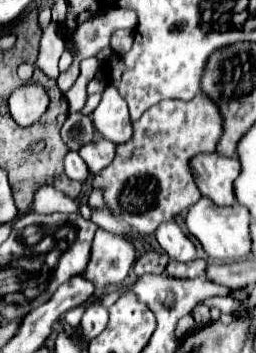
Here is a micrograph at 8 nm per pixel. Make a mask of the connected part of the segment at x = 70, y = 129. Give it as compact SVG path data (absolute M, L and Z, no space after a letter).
M70 113L68 119L62 125L62 141L66 141L70 145L70 151L78 151L80 147L84 147L88 141L92 141L94 137L94 125L90 121L90 117L82 115L82 113Z

